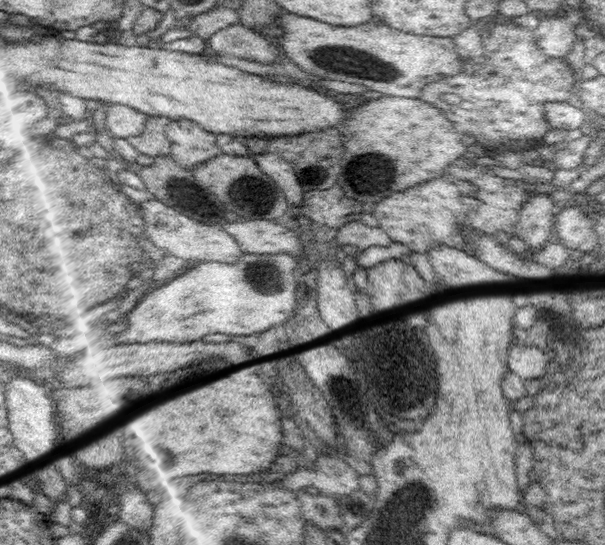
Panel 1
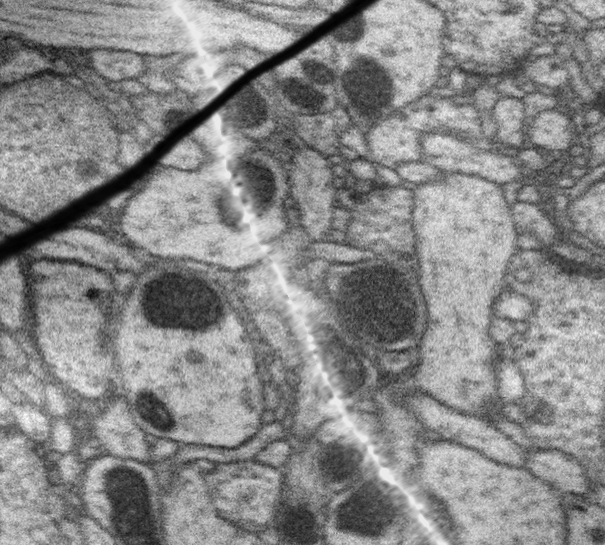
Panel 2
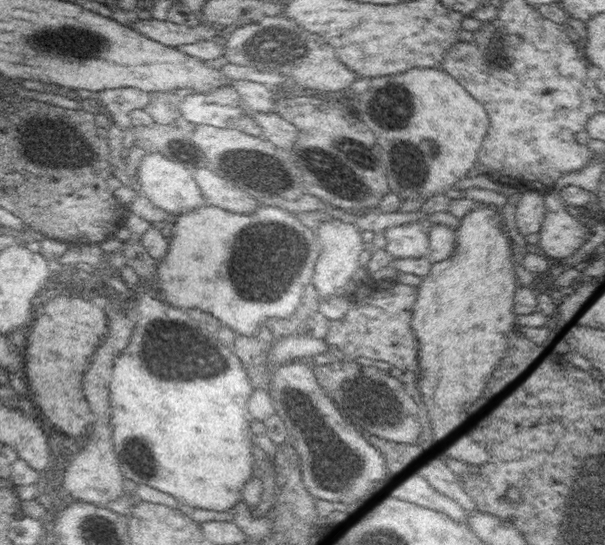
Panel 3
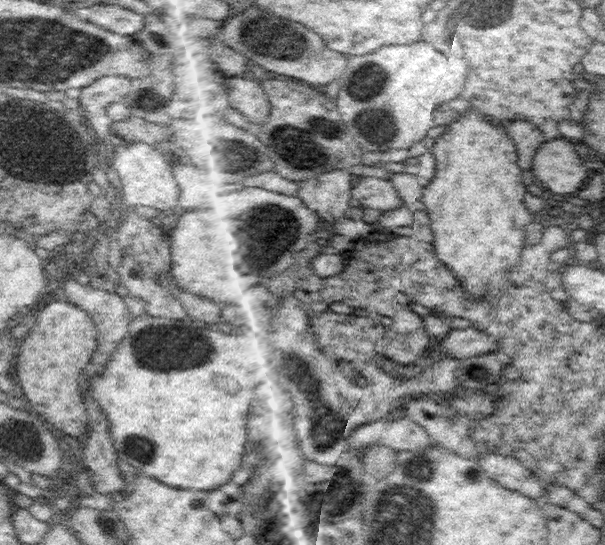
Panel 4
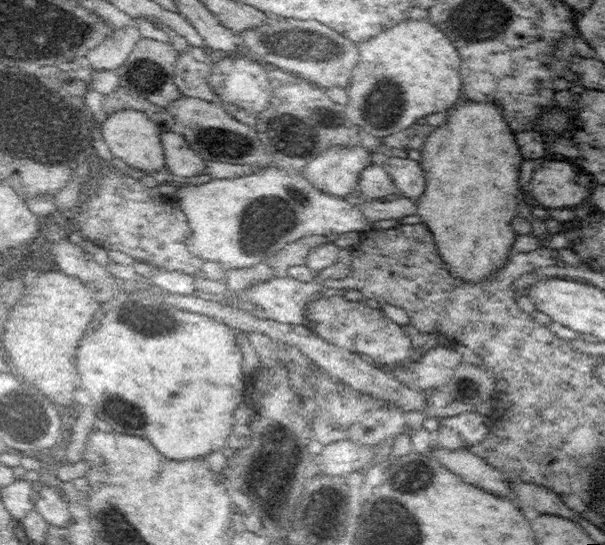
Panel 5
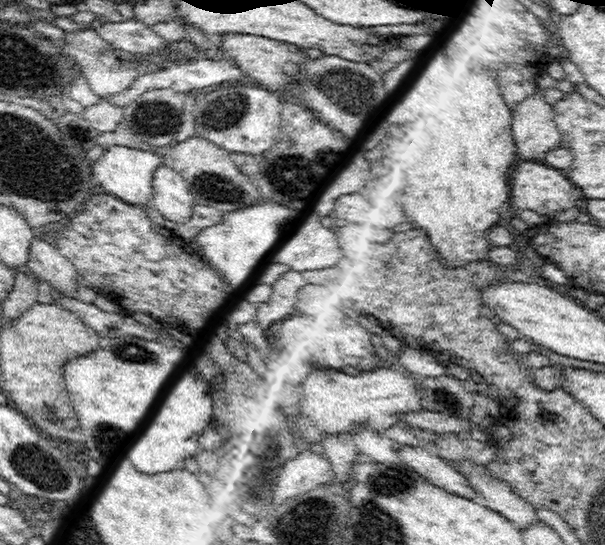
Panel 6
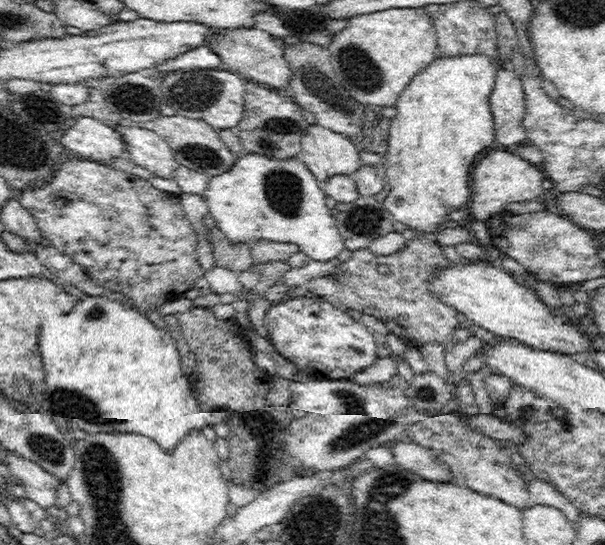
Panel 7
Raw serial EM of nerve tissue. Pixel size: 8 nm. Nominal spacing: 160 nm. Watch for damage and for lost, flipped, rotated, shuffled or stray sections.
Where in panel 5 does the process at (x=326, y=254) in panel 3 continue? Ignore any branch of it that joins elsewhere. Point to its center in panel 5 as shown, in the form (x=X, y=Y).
(x=337, y=171)

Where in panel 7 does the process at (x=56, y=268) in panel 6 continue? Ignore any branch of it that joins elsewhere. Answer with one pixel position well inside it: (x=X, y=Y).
(x=14, y=217)

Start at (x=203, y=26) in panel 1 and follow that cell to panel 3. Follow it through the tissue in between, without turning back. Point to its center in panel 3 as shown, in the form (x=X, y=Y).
(x=171, y=35)

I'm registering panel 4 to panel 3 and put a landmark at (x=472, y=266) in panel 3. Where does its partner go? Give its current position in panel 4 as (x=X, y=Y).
(x=478, y=202)

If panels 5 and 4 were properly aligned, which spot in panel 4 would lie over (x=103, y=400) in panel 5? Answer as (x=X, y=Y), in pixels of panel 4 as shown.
(x=101, y=421)

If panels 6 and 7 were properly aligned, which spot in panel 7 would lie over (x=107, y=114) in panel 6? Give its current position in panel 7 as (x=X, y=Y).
(x=86, y=94)

